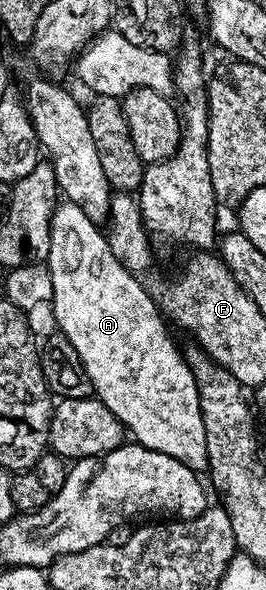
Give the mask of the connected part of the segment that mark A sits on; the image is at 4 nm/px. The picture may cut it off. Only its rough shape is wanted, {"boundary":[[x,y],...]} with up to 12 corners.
{"boundary":[[80,206],[52,211],[59,335],[134,435],[208,463],[157,301]]}

